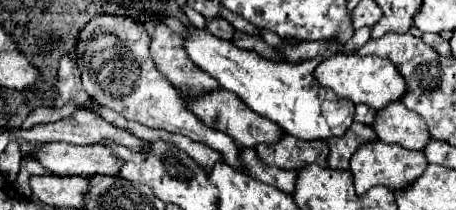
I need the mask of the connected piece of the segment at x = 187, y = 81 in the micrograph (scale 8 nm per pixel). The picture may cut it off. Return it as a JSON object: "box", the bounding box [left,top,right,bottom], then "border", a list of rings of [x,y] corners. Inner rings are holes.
{"box":[150,24,220,94],"border":[[[156,24],[150,42],[150,56],[158,70],[184,94],[200,94],[220,88],[212,76],[202,72],[182,50],[182,38],[166,24]]]}

